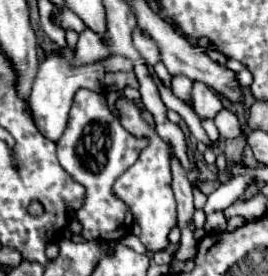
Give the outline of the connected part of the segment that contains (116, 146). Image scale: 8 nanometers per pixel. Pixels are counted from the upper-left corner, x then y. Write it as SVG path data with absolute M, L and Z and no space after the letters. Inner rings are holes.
M89 89L77 91L73 107L69 111L67 129L61 135L61 141L57 141L57 159L61 167L87 189L85 203L75 213L75 217L83 225L85 239L111 243L123 239L125 233L131 231L133 217L129 213L129 205L125 205L125 201L121 201L119 197L113 197L113 185L117 177L137 161L139 151L145 145L147 139L137 139L125 131L125 127L119 123L117 113L107 105L103 93L95 93ZM85 165L93 165L91 171L85 169Z

